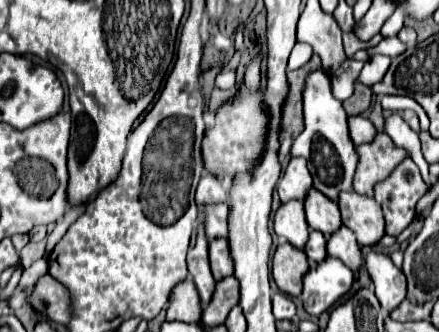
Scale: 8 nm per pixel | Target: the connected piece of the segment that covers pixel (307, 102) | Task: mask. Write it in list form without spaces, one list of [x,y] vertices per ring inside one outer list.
[[[313,71],[307,77],[307,85],[303,91],[303,113],[305,113],[305,129],[291,145],[291,157],[305,157],[309,163],[309,171],[313,175],[313,187],[319,189],[325,197],[337,201],[339,193],[353,191],[353,175],[359,163],[359,155],[353,139],[347,129],[347,113],[331,95],[331,83],[325,71]]]

